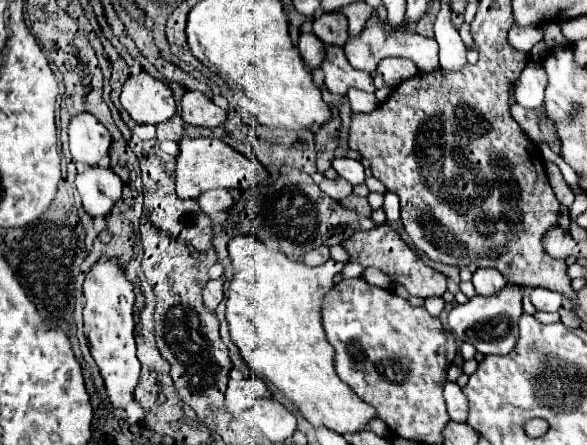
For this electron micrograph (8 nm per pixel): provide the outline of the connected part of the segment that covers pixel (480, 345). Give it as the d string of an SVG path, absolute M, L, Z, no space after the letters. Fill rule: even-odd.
M508 283L504 289L500 289L498 293L490 295L490 297L474 295L468 303L456 305L450 311L446 327L458 341L472 343L484 355L490 355L490 353L506 355L514 349L514 345L520 337L518 335L518 321L520 321L520 313L524 313L524 309L520 311L522 297L524 297L524 291L516 283Z

